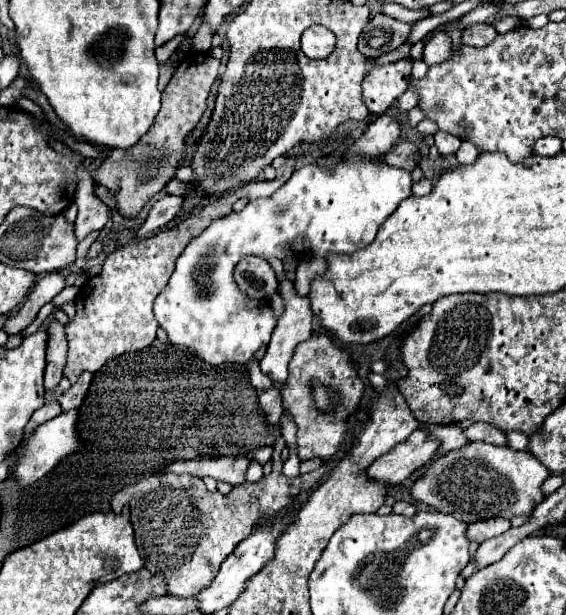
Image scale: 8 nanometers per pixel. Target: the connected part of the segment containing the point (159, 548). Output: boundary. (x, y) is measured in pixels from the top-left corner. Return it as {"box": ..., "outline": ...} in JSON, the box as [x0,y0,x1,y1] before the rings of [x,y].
{"box":[114,384,326,598],"outline":[[[274,384],[270,390],[258,392],[258,396],[262,410],[268,414],[268,424],[278,430],[272,446],[273,467],[268,476],[262,476],[258,482],[238,484],[224,496],[218,490],[208,492],[204,482],[192,474],[178,476],[166,472],[148,476],[134,486],[126,486],[114,496],[114,500],[118,500],[114,504],[130,506],[138,552],[152,574],[164,574],[168,596],[190,598],[206,588],[214,580],[222,560],[226,560],[238,542],[248,538],[254,526],[260,526],[264,520],[286,510],[298,494],[316,488],[326,474],[326,470],[314,470],[296,478],[284,476],[283,461],[278,453],[278,449],[287,446],[281,433],[280,416],[284,410],[280,402],[280,386]]]}

